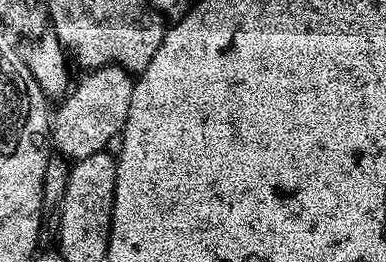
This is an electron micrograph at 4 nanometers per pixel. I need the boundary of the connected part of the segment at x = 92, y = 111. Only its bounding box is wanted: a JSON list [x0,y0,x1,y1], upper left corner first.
[50,66,133,161]

